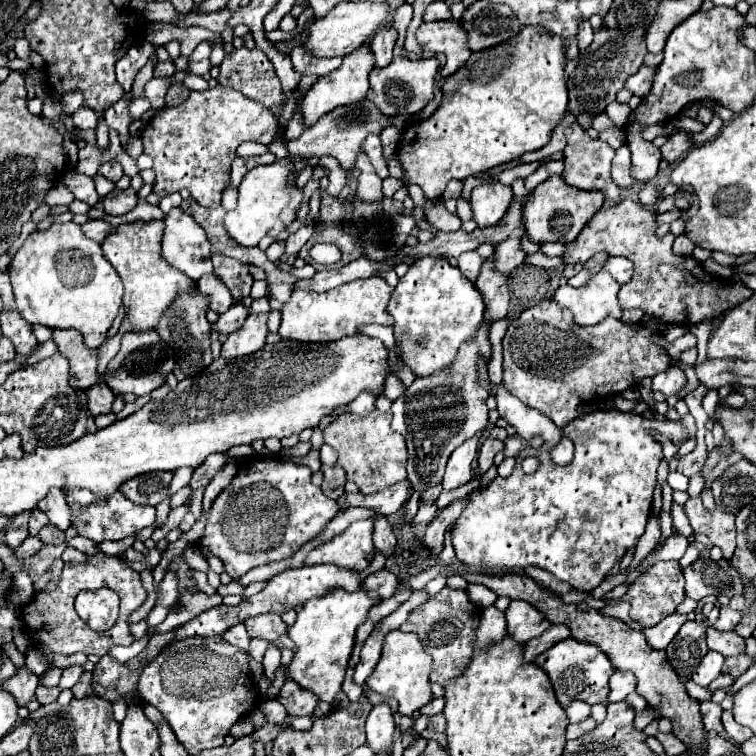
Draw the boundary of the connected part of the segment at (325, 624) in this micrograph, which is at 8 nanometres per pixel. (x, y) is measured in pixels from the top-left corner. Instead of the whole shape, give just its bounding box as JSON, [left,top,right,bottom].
[282,593,380,703]

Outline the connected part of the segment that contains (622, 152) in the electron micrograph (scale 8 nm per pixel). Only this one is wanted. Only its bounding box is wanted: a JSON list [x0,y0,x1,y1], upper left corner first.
[612,145,636,191]

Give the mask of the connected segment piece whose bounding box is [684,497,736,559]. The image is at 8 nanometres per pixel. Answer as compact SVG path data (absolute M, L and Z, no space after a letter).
M690 499L684 505L684 511L690 519L690 525L696 533L704 533L710 537L714 545L718 545L724 553L724 559L730 559L736 549L736 525L734 515L724 511L706 511L702 505L702 499Z

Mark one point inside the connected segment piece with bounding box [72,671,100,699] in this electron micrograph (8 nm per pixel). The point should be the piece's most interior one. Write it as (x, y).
(83, 688)

